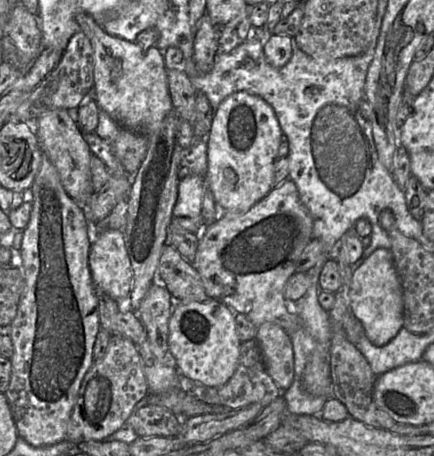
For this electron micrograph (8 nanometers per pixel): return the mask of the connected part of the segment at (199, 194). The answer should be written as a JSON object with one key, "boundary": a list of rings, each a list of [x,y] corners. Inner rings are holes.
{"boundary":[[[189,174],[179,182],[178,198],[173,209],[174,217],[193,218],[201,215],[205,192],[204,178]]]}

